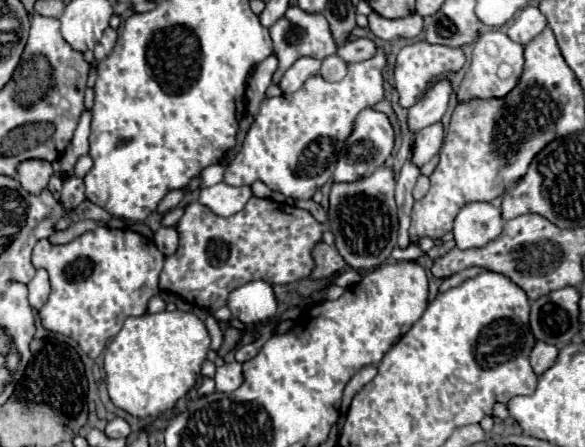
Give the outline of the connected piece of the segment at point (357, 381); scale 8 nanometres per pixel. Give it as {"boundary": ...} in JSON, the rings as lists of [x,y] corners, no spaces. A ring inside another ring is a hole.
{"boundary":[[[368,365],[368,367],[362,367],[350,381],[348,381],[348,385],[346,385],[346,389],[344,389],[344,399],[342,399],[342,411],[346,413],[346,409],[350,407],[350,401],[352,401],[352,397],[376,375],[376,367],[374,365]]]}

